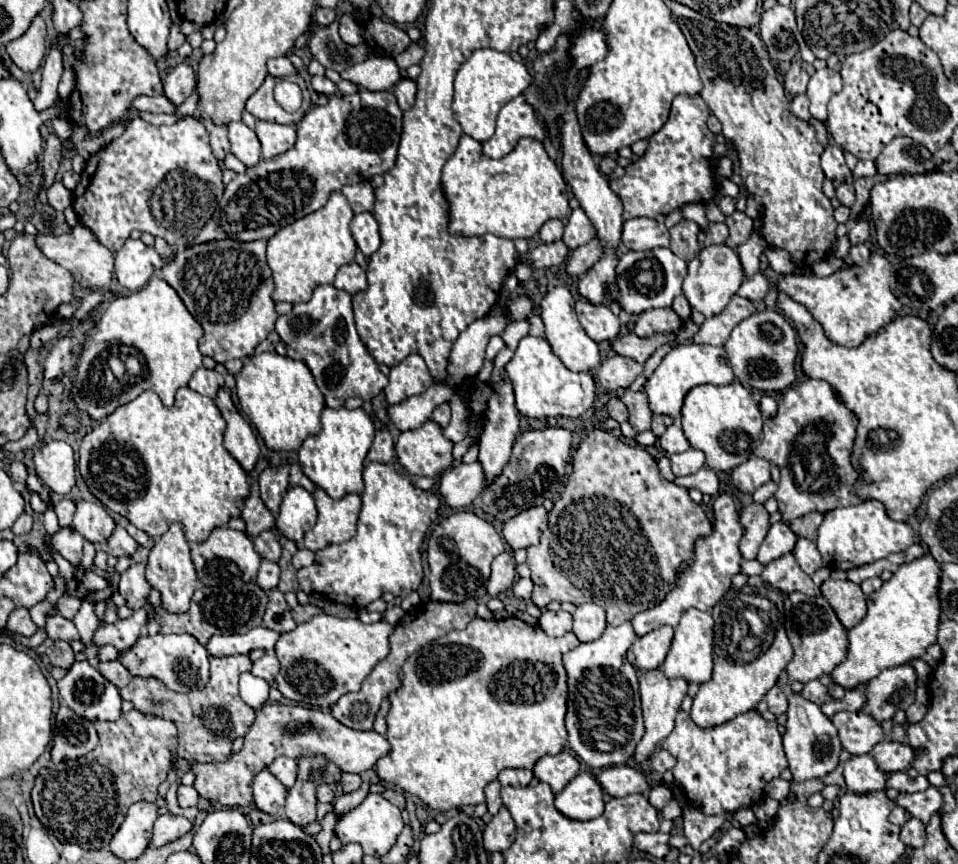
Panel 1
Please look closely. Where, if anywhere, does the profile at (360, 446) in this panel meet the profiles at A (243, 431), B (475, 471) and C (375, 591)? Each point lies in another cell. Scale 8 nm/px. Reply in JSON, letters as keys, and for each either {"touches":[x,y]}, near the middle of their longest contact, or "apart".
{"A":"apart","B":"apart","C":{"touches":[363,479]}}

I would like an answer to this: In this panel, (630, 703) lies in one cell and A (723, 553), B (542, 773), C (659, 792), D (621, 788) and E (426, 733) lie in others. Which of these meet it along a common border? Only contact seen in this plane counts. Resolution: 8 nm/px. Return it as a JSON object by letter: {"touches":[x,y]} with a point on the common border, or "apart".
{"A":{"touches":[633,628]},"B":{"touches":[576,755]},"C":"apart","D":{"touches":[611,765]},"E":{"touches":[567,691]}}

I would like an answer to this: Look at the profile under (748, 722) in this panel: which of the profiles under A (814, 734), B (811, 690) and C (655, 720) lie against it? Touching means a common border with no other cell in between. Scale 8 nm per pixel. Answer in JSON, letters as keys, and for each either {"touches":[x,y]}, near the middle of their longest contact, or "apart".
{"A":{"touches":[784,752]},"B":"apart","C":{"touches":[672,729]}}

